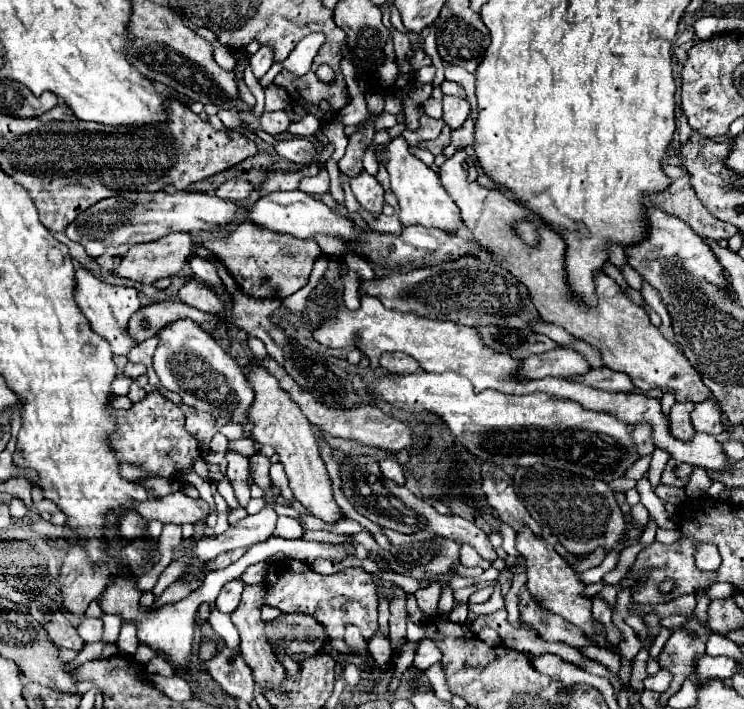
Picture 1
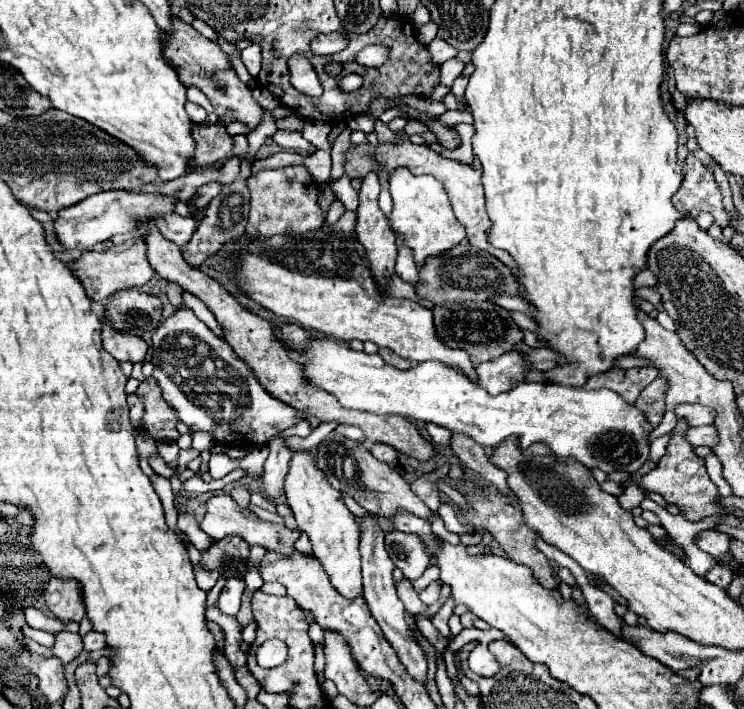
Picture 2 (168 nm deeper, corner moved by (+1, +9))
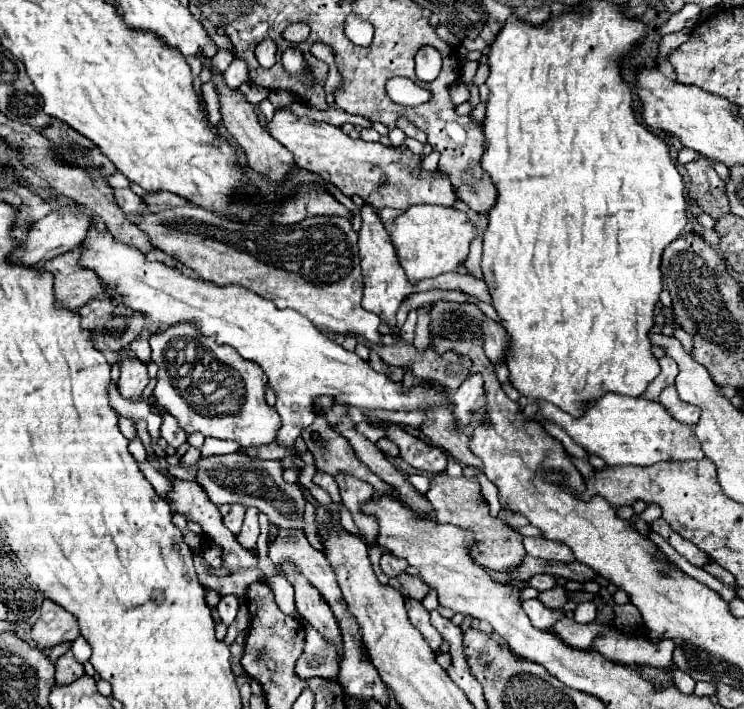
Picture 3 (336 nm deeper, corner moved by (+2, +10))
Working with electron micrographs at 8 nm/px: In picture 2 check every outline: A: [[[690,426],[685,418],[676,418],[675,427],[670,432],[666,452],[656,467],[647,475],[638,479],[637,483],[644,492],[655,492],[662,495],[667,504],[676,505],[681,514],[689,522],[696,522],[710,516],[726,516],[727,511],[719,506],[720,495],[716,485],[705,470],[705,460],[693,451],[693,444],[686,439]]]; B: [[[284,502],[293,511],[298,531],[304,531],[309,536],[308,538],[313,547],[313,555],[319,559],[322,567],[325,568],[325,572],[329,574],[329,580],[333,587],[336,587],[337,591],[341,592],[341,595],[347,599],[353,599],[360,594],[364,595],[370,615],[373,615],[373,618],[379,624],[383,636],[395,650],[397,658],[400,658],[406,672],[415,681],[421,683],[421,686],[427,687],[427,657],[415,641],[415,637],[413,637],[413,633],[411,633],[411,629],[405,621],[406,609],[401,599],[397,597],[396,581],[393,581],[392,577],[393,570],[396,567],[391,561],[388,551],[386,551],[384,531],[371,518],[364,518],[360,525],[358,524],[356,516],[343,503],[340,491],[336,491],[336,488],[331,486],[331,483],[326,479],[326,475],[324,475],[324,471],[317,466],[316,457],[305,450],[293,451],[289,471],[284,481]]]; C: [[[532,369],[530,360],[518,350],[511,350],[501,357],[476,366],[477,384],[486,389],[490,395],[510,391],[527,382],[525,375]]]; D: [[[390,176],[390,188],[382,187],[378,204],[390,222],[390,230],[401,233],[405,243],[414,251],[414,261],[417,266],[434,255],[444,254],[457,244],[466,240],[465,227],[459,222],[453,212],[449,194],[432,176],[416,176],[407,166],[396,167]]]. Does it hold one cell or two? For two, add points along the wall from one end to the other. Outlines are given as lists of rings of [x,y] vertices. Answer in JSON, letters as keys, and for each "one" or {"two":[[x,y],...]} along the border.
{"A":"one","B":{"two":[[360,525],[358,548],[361,561],[362,593]]},"C":"one","D":{"two":[[390,188],[389,193],[392,206],[389,217]]}}

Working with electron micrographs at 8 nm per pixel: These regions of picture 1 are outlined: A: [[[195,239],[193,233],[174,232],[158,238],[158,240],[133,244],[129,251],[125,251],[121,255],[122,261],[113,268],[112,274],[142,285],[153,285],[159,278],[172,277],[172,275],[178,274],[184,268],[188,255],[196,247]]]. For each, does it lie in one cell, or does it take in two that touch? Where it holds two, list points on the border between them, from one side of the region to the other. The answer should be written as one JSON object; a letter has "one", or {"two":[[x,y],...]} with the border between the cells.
{"A":"one"}

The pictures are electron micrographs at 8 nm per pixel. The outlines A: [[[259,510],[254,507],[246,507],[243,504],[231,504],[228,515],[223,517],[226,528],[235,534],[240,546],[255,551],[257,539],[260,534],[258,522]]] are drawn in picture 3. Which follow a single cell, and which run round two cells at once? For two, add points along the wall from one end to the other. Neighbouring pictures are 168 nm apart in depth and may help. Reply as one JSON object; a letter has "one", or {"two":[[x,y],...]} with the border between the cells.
{"A":{"two":[[247,507],[239,532],[235,535]]}}

